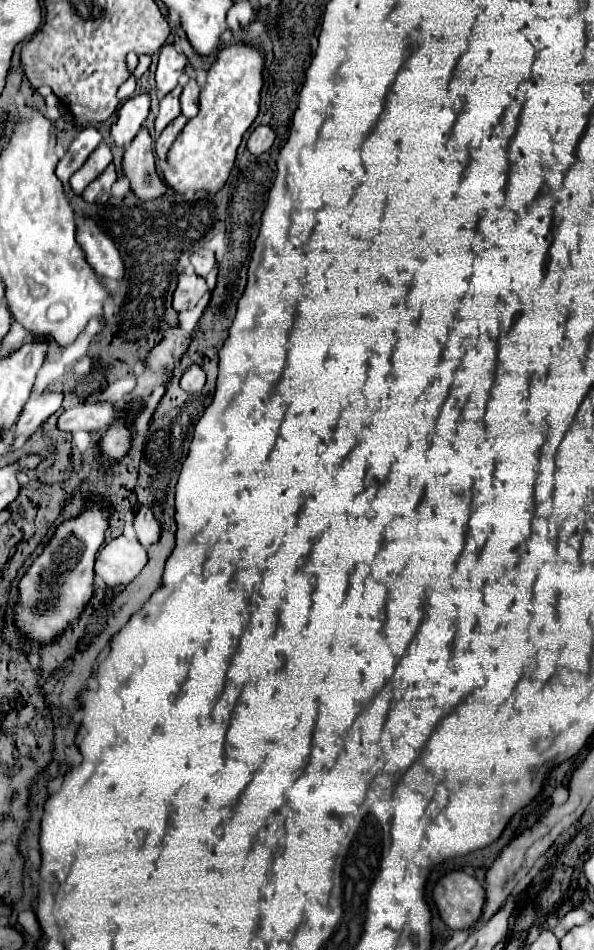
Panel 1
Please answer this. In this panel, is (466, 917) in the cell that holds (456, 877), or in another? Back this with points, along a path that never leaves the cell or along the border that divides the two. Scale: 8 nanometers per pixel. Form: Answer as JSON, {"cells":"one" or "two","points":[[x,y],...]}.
{"cells":"one","points":[[462,914]]}

